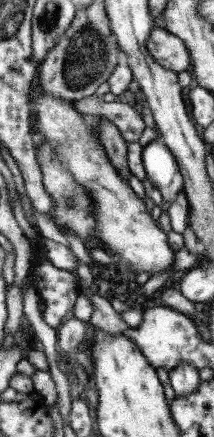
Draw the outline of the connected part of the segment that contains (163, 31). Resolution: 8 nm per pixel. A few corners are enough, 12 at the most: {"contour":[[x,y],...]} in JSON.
{"contour":[[162,25],[147,48],[159,64],[177,73],[193,58],[185,40]]}

